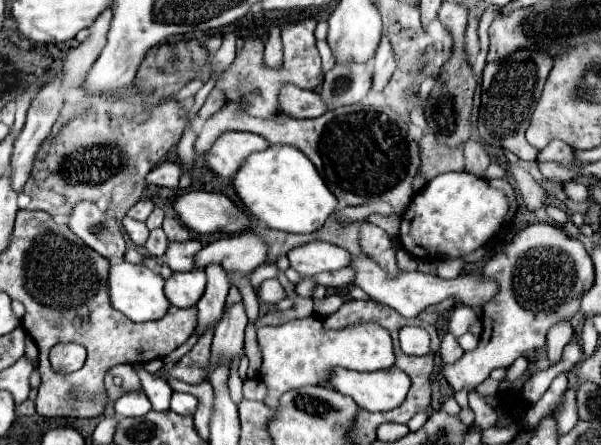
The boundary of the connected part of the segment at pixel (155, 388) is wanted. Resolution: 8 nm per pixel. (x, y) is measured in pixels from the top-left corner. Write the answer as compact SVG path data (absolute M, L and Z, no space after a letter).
M135 364L133 370L137 372L139 380L141 380L141 388L147 394L147 398L153 404L153 410L169 410L169 400L171 400L171 386L167 382L163 382L163 378L155 378L151 376L143 364Z

